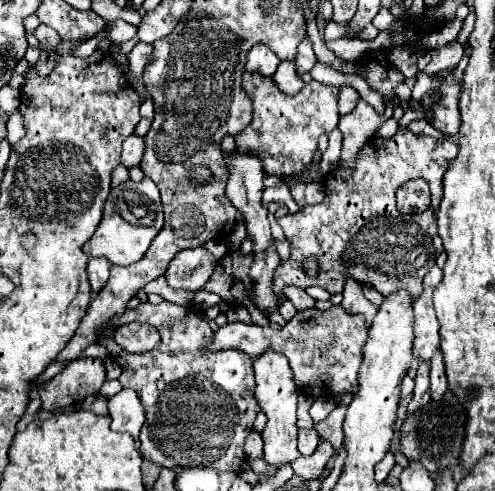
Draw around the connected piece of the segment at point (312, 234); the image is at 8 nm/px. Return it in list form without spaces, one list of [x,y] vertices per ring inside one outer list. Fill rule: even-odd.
[[[398,129],[398,133],[392,139],[380,139],[374,137],[358,155],[356,159],[356,171],[348,171],[344,167],[338,167],[330,171],[324,181],[324,201],[320,205],[306,205],[298,213],[288,213],[280,217],[280,225],[286,233],[286,239],[290,241],[292,255],[286,263],[282,263],[274,275],[274,291],[278,293],[280,301],[284,301],[282,287],[286,285],[296,285],[296,287],[310,287],[310,285],[320,285],[326,289],[330,295],[340,293],[344,289],[344,279],[346,275],[352,275],[356,281],[362,285],[370,285],[382,295],[390,295],[398,289],[410,291],[410,295],[416,299],[422,293],[422,279],[430,271],[432,265],[436,265],[436,257],[444,251],[442,239],[436,231],[436,209],[428,209],[426,213],[414,217],[414,215],[402,215],[396,209],[396,189],[406,183],[406,173],[414,173],[414,177],[422,177],[430,185],[430,193],[438,193],[434,197],[434,205],[440,203],[442,199],[442,177],[448,169],[448,163],[452,157],[456,157],[458,147],[454,141],[440,137],[426,137],[426,135],[414,135],[410,129]],[[316,255],[320,263],[320,273],[316,279],[310,279],[302,271],[302,259]]]

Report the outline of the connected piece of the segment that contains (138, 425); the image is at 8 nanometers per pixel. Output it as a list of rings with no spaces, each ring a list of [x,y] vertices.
[[[122,389],[118,395],[108,399],[108,409],[112,417],[112,429],[126,431],[136,439],[146,421],[138,393],[134,389]]]

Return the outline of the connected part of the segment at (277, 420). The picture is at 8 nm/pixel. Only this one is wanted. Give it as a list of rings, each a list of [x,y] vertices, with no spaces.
[[[272,349],[264,351],[260,357],[254,359],[254,373],[256,373],[256,401],[260,403],[262,411],[268,415],[266,429],[262,431],[264,439],[264,459],[270,465],[282,467],[292,463],[300,457],[296,449],[296,397],[298,397],[298,385],[294,383],[292,369],[288,365],[288,359],[282,353],[276,353]]]

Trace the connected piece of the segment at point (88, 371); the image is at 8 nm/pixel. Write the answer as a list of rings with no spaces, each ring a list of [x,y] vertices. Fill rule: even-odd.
[[[80,357],[76,361],[70,361],[54,379],[38,389],[42,409],[52,411],[56,407],[82,401],[82,397],[98,393],[104,381],[106,369],[102,359]]]

